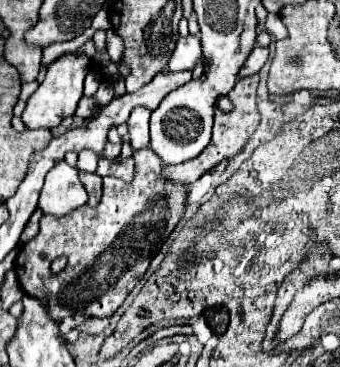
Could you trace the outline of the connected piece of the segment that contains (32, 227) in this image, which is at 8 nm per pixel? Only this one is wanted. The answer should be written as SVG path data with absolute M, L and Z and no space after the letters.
M35 209L35 213L31 215L31 219L29 219L29 223L27 223L27 227L23 229L23 233L21 233L21 239L19 239L19 243L23 245L23 243L27 243L27 241L31 241L37 233L39 233L39 219L41 219L41 211L39 209Z

